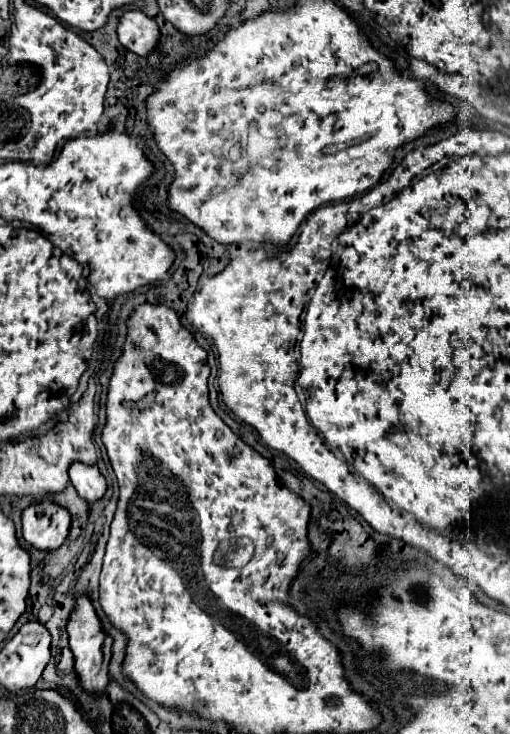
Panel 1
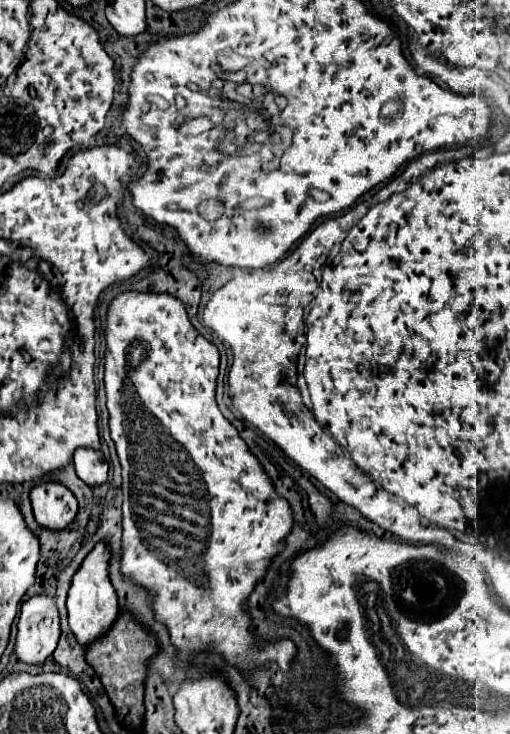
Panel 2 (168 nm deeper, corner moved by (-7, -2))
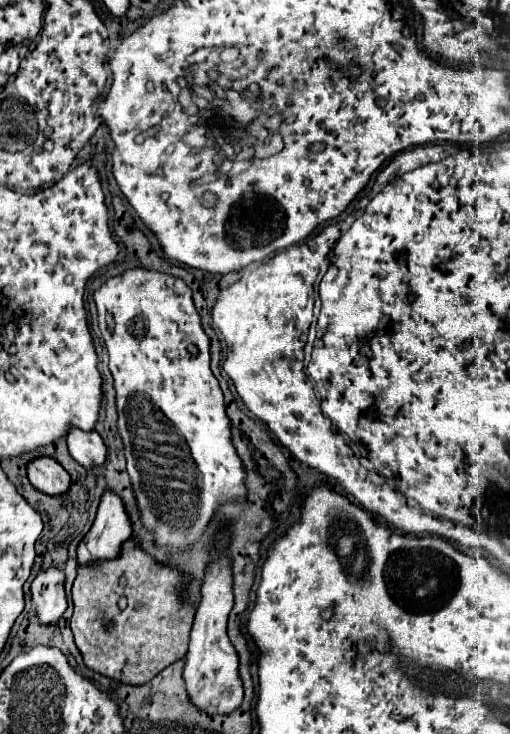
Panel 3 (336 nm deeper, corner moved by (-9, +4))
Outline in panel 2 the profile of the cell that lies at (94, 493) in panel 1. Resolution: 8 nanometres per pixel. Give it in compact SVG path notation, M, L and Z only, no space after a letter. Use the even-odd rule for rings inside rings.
M76 449L74 467L76 467L76 475L90 487L102 485L108 479L108 465L102 457L102 451Z

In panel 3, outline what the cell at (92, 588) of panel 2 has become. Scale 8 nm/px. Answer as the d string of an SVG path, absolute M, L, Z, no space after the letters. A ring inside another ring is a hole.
M104 491L90 531L78 545L78 563L86 565L98 559L114 559L122 543L132 537L132 523L124 501L114 491Z

